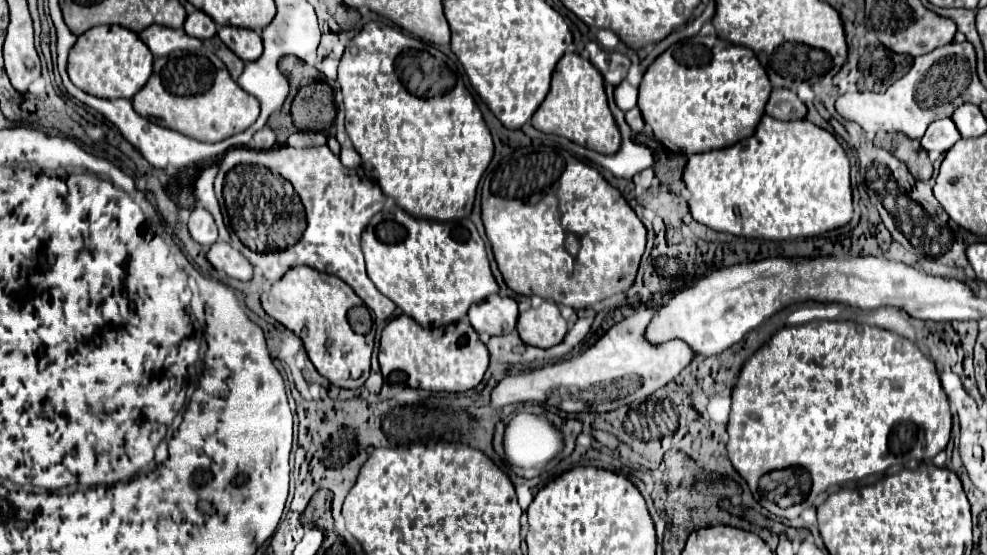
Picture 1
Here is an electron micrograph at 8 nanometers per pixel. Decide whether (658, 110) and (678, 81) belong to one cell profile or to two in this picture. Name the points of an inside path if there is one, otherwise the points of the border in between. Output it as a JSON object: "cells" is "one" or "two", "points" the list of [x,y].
{"cells":"one","points":[[666,93]]}

